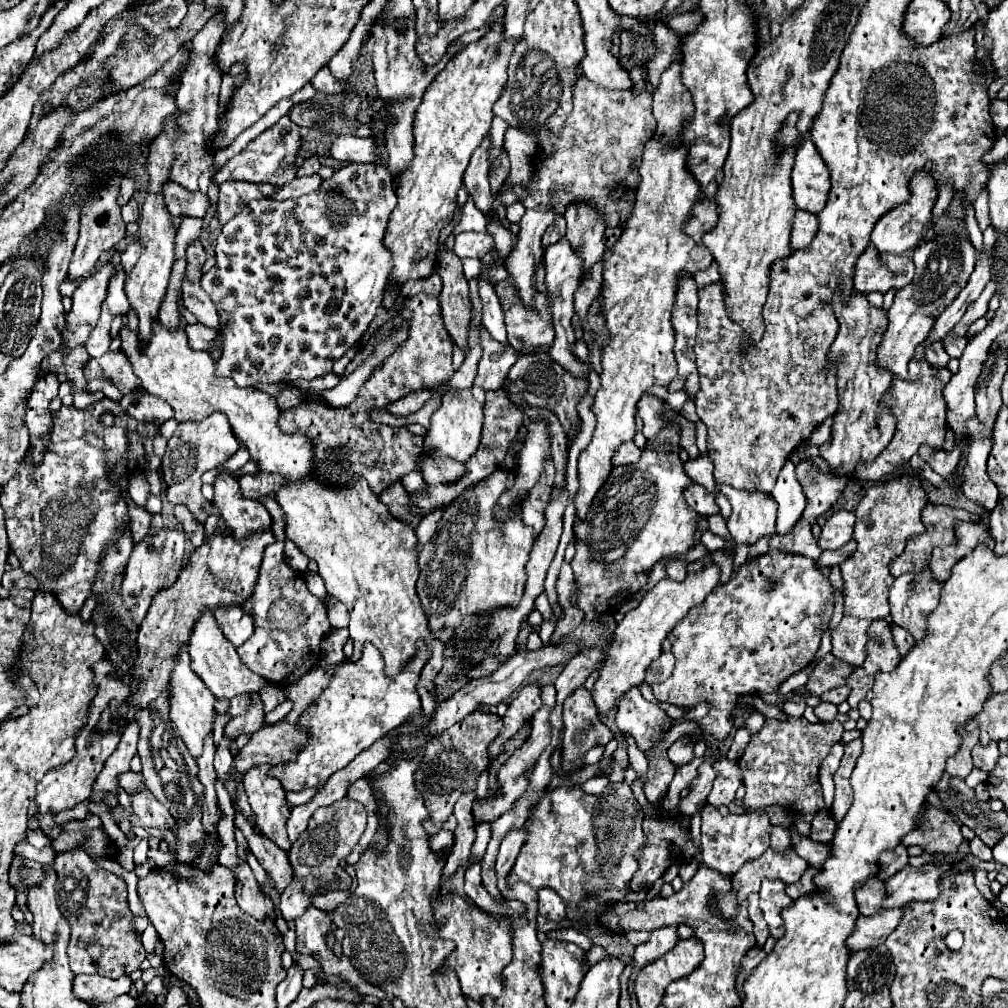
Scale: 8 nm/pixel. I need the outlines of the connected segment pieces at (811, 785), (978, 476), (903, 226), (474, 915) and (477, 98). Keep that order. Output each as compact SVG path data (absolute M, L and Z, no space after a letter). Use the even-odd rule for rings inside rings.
M788 717L784 721L766 719L764 727L752 735L744 755L738 759L738 765L744 773L744 787L746 787L744 807L756 807L756 809L760 809L760 807L782 807L788 811L810 813L810 815L818 815L822 811L828 811L824 797L822 797L818 771L820 771L820 763L830 753L832 745L842 739L842 733L844 733L844 727L840 721L810 723L810 721L806 721L806 717Z
M978 415L970 417L964 421L966 423L966 429L968 429L968 449L966 449L966 465L964 465L964 485L962 485L962 491L968 499L976 501L978 505L982 505L984 509L992 511L996 501L998 501L998 487L994 485L994 481L990 479L988 475L988 469L986 469L986 459L992 451L992 435L994 435L994 429L990 431L990 435L982 435L982 421L978 419Z
M922 171L922 175L914 175L914 183L910 185L910 189L914 191L914 199L910 199L908 205L896 207L894 211L888 211L876 223L876 227L872 231L872 243L874 243L876 249L886 251L886 253L894 253L894 255L902 255L908 249L914 249L920 239L924 239L924 241L934 239L934 231L928 231L930 229L930 211L932 211L934 201L936 201L934 179L930 179L930 175L926 175ZM926 231L928 231L928 235L926 235Z
M448 895L438 901L438 917L446 921L440 925L440 935L450 937L456 943L454 953L448 957L446 967L454 969L462 987L462 993L474 1001L482 1001L486 995L500 997L504 991L504 967L512 961L512 935L510 919L484 913L478 907L470 907L462 897Z
M504 17L494 19L488 33L456 53L426 89L414 115L414 163L394 179L398 205L392 211L384 235L384 243L394 255L394 275L390 277L390 285L430 277L436 261L438 237L452 221L456 211L456 191L462 185L462 175L470 157L490 131L494 119L492 107L506 87L508 63L520 39L522 37L506 39Z

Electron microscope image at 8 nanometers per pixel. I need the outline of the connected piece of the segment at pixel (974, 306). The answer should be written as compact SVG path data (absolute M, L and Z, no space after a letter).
M988 283L986 285L986 289L982 291L982 295L976 299L976 301L972 301L970 305L968 305L968 309L966 309L966 313L964 313L964 317L958 321L958 325L952 329L952 335L954 337L964 337L966 335L966 331L968 331L968 327L976 321L976 319L980 319L980 317L984 317L986 315L986 307L988 307L988 301L992 299L992 295L996 293L996 289L998 289L998 285L996 283Z

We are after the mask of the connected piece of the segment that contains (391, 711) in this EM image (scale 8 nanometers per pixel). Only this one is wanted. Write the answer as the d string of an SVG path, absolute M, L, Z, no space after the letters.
M366 645L360 661L346 661L346 665L338 669L330 685L316 699L316 705L310 705L306 713L300 715L298 721L310 725L310 739L308 745L298 753L298 759L294 763L284 763L282 767L270 767L268 775L280 779L286 791L324 787L332 773L346 767L366 747L374 745L378 739L386 737L390 731L404 725L408 719L416 717L422 711L416 683L428 657L430 651L426 651L424 647L422 653L418 651L418 655L414 655L406 669L392 679L384 675L382 653L374 645Z

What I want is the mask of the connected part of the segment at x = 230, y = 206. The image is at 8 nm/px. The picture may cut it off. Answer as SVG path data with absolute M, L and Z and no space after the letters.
M224 181L220 185L220 199L216 207L216 215L220 225L228 223L242 207L260 197L268 197L272 191L272 185L256 185L248 181Z

